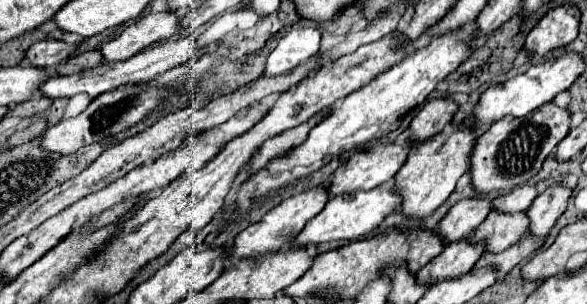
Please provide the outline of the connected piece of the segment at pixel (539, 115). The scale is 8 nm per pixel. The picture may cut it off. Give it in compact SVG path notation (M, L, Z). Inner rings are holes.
M544 104L524 118L506 118L494 122L484 134L478 136L470 156L470 184L478 194L502 194L516 186L528 184L542 168L542 162L556 144L568 134L570 114L564 108Z

